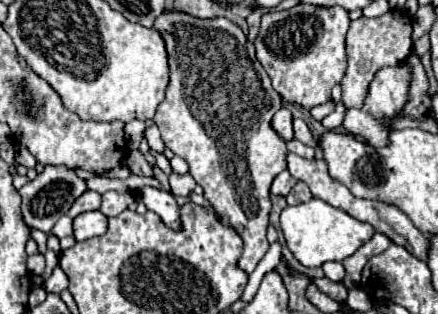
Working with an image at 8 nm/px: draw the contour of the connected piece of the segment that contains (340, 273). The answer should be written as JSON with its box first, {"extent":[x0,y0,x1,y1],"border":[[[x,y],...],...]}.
{"extent":[321,262,345,282],"border":[[[325,262],[325,266],[321,266],[321,268],[323,268],[325,278],[329,278],[333,282],[343,280],[343,276],[345,276],[345,268],[341,262]]]}

